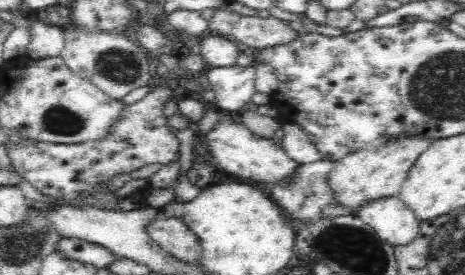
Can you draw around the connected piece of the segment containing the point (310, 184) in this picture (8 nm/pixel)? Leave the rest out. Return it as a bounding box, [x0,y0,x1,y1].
[264,160,338,224]

